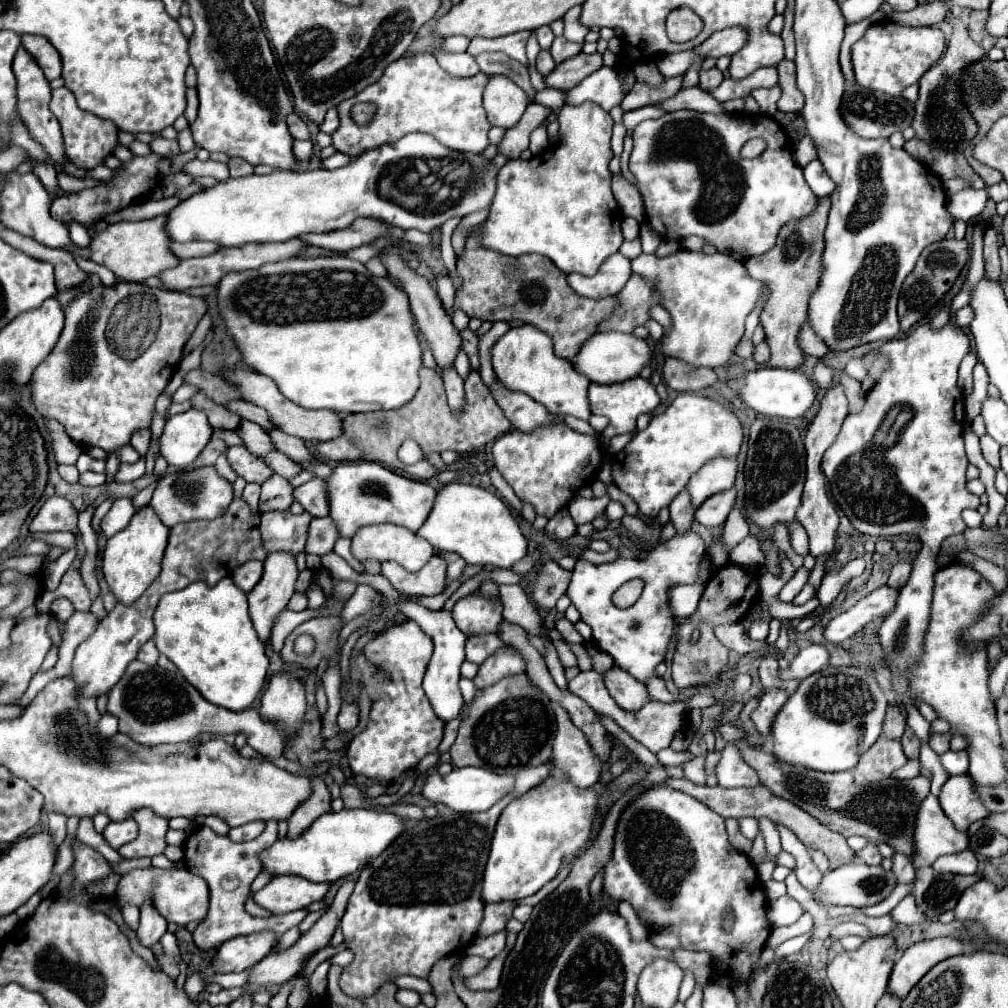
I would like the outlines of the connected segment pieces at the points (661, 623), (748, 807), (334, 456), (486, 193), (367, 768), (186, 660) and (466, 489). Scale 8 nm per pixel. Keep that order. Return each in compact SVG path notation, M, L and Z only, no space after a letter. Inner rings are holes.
M688 529L688 533L676 533L672 539L650 549L648 557L644 559L618 557L616 561L602 565L592 565L588 561L578 559L566 595L572 599L572 605L576 605L576 609L580 611L582 621L592 627L596 647L608 653L614 659L614 663L628 671L632 677L646 683L646 679L656 675L656 665L664 661L668 639L674 631L674 619L666 607L666 593L672 585L696 581L698 563L704 553L706 545L702 537ZM634 577L646 581L644 593L630 609L616 609L610 599L612 593L618 589L618 583L626 583Z
M666 779L664 781L668 787L672 789L678 789L686 795L692 795L694 799L702 801L704 805L708 805L714 813L722 815L724 819L728 817L754 817L754 819L762 819L762 817L768 817L770 821L778 823L778 825L784 825L788 827L804 845L814 845L816 849L820 849L824 855L828 855L830 863L832 863L832 869L852 861L856 855L854 851L846 845L846 839L840 835L840 833L834 833L830 829L826 829L824 825L820 825L812 815L808 815L804 809L792 805L790 801L782 799L782 797L776 797L774 793L770 793L766 787L750 787L750 789L726 789L726 787L720 787L720 785L714 785L714 787L708 787L708 785L694 785L692 781L688 779Z
M422 369L420 371L420 389L418 393L414 395L414 399L410 403L406 403L404 407L400 409L394 409L394 411L372 411L372 413L352 413L344 419L344 435L340 435L338 439L332 439L332 441L324 441L318 445L318 451L326 457L326 459L332 459L332 461L378 461L382 463L384 467L390 467L390 469L402 469L406 471L410 477L414 479L430 479L436 475L436 469L426 461L418 461L416 465L404 465L396 451L398 447L406 441L406 439L414 439L420 449L424 451L424 455L436 451L436 453L442 453L442 451L456 451L456 449L478 449L478 447L484 447L486 443L490 441L496 441L502 433L508 433L512 429L512 425L508 425L508 419L504 417L502 409L496 405L494 397L490 395L488 387L482 383L480 379L480 373L476 371L470 371L468 379L466 379L466 405L464 405L464 411L460 415L452 415L450 413L450 407L446 403L446 393L444 393L444 387L442 387L442 379L438 377L438 373L434 369ZM378 423L384 423L382 429L378 429Z
M410 133L406 137L402 137L400 141L396 141L394 145L382 145L378 149L370 149L362 155L358 155L350 165L328 171L328 169L320 169L320 171L272 171L270 175L248 175L248 177L236 177L236 179L228 179L222 183L216 183L214 187L208 187L184 201L180 201L168 215L166 215L166 233L172 241L212 241L218 243L220 247L238 247L244 243L268 243L268 241L288 241L298 237L300 233L326 233L326 231L334 231L334 229L344 229L348 227L354 219L358 217L374 217L374 219L382 219L394 227L400 229L418 229L418 231L432 231L436 227L440 227L446 219L450 217L464 217L468 213L480 211L490 207L492 199L494 199L494 189L496 189L496 171L482 157L472 157L472 153L468 153L468 161L472 161L472 165L476 165L476 169L480 169L480 181L476 181L476 189L468 189L468 193L464 193L464 197L452 205L452 209L448 205L440 205L438 211L430 211L430 205L418 205L418 199L408 199L406 193L398 191L396 185L386 185L386 173L388 167L392 167L394 163L400 163L402 159L442 159L448 157L448 149L444 145L440 145L438 141L434 141L432 135L426 133Z
M402 621L390 631L378 635L378 639L384 645L368 643L364 655L368 657L368 661L392 675L398 695L396 699L392 699L390 705L386 701L378 701L372 705L366 731L350 741L346 753L350 769L356 775L390 783L402 773L410 771L414 765L418 765L424 755L436 751L442 741L444 723L434 715L422 689L422 677L432 657L432 639L420 629L420 625L416 625L416 621Z
M230 577L220 579L216 587L196 581L182 591L162 595L154 625L158 651L180 669L206 701L230 711L244 711L262 691L268 671L266 645L254 631L246 593Z
M450 483L440 487L436 505L416 535L432 543L434 549L458 553L468 565L490 563L494 567L510 569L522 557L526 557L526 537L522 535L520 525L508 505L476 485Z

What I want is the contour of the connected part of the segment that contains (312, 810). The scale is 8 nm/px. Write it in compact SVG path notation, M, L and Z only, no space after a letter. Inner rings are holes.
M312 777L312 793L296 807L292 817L288 819L288 837L296 837L304 831L316 817L330 811L330 791L322 777Z

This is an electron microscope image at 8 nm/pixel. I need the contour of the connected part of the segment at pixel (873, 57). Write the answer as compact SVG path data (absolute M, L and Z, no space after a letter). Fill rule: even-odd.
M882 19L870 25L864 37L852 47L856 83L870 89L880 89L888 95L900 95L906 87L920 81L920 77L940 59L944 47L944 33L936 27L904 27L890 19Z

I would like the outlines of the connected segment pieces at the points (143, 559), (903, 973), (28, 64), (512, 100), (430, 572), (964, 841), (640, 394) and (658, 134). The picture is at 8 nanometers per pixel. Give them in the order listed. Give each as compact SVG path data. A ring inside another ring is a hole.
M146 505L134 513L126 529L108 539L102 557L104 577L110 591L114 591L120 603L134 603L140 597L140 593L144 593L144 589L158 577L160 561L168 543L168 533L170 529L160 521L160 517L156 517L156 513L152 513L152 507Z
M940 937L910 945L892 969L888 991L902 1001L912 989L912 985L916 985L916 981L920 981L934 965L944 959L950 959L952 955L960 955L962 951L964 945L952 937Z
M20 45L20 49L14 55L14 63L12 63L12 71L16 77L16 99L18 99L18 115L22 119L22 123L28 127L30 137L40 143L44 147L44 151L48 153L48 159L54 161L58 167L64 169L68 155L64 151L64 139L62 139L62 131L60 125L56 121L56 117L52 115L52 111L48 109L50 103L50 83L46 81L42 69L36 65L36 61L32 59L32 55Z
M492 75L484 91L484 107L488 121L494 127L510 129L516 125L530 103L528 95L504 75Z
M434 555L420 571L410 573L392 561L380 563L380 575L390 581L396 591L404 591L406 595L438 595L444 585L446 563L438 555Z
M928 795L916 815L914 829L916 865L932 865L940 855L960 853L968 847L968 831L956 831L952 821L940 809L934 795Z
M632 377L624 383L612 383L612 385L592 383L588 389L588 401L590 401L590 409L594 415L604 415L610 419L610 425L600 435L602 443L606 443L608 439L612 439L614 435L620 435L620 433L632 433L636 429L636 417L640 413L650 413L660 405L660 397L658 397L654 385L642 377Z
M684 109L666 113L660 119L642 121L640 125L636 125L632 139L634 149L630 155L630 171L634 173L638 189L644 197L646 221L664 239L682 239L688 235L698 235L716 245L718 253L730 255L736 261L744 263L748 257L756 257L772 249L778 231L784 227L784 223L808 217L820 201L806 185L802 169L792 157L790 139L772 117L750 117L744 113L710 115ZM754 137L766 141L766 151L756 159L742 159L742 145Z

